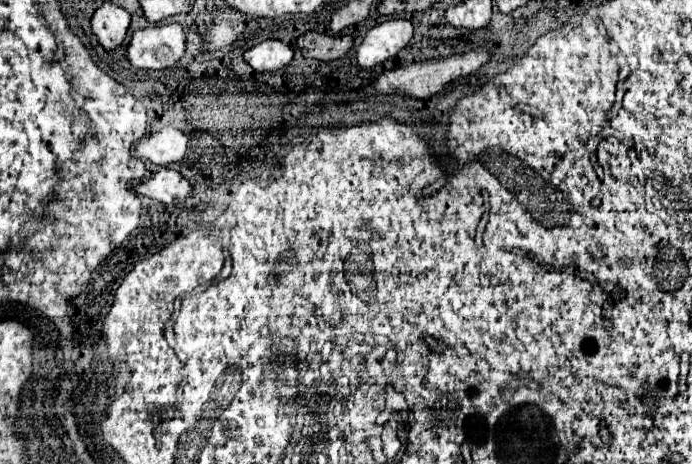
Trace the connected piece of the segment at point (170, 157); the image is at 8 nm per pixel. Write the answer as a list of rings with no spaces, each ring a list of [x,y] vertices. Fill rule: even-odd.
[[[167,125],[161,131],[149,135],[141,143],[137,143],[135,151],[147,161],[167,167],[185,157],[187,143],[189,143],[189,139],[185,137],[183,131],[175,129],[173,125]]]

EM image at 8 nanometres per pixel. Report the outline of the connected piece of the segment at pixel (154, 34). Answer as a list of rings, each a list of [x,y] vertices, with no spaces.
[[[179,23],[137,29],[127,49],[127,59],[139,69],[165,69],[181,59],[185,33]]]

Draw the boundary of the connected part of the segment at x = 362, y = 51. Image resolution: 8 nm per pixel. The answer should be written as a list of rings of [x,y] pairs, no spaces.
[[[391,19],[367,31],[357,47],[357,63],[365,69],[395,57],[411,39],[413,25],[407,19]]]

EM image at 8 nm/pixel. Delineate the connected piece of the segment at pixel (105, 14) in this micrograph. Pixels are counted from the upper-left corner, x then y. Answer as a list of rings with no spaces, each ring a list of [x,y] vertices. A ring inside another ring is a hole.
[[[103,3],[93,13],[91,29],[105,49],[115,49],[125,39],[129,21],[131,21],[131,17],[123,7],[115,5],[115,3]]]

